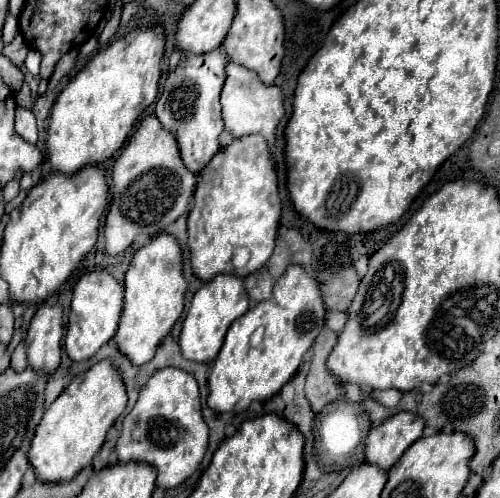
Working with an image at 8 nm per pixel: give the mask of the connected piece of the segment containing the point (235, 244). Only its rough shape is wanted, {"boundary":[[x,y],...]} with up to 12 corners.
{"boundary":[[234,139],[188,215],[202,281],[246,277],[274,249],[282,203],[268,143]]}

